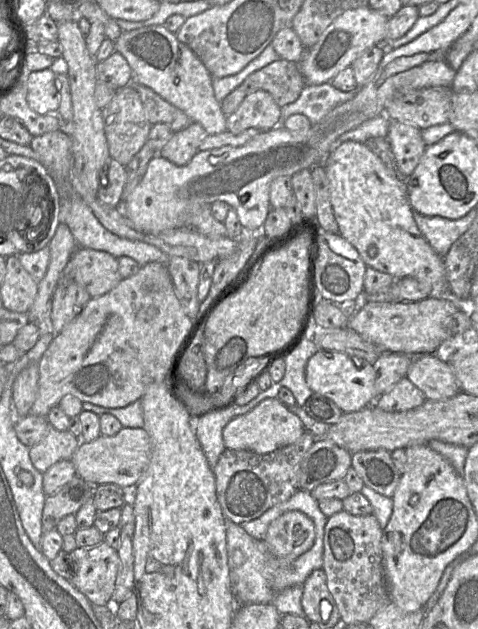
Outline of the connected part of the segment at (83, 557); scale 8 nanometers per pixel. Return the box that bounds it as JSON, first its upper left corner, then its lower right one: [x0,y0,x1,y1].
[69,541,119,605]

